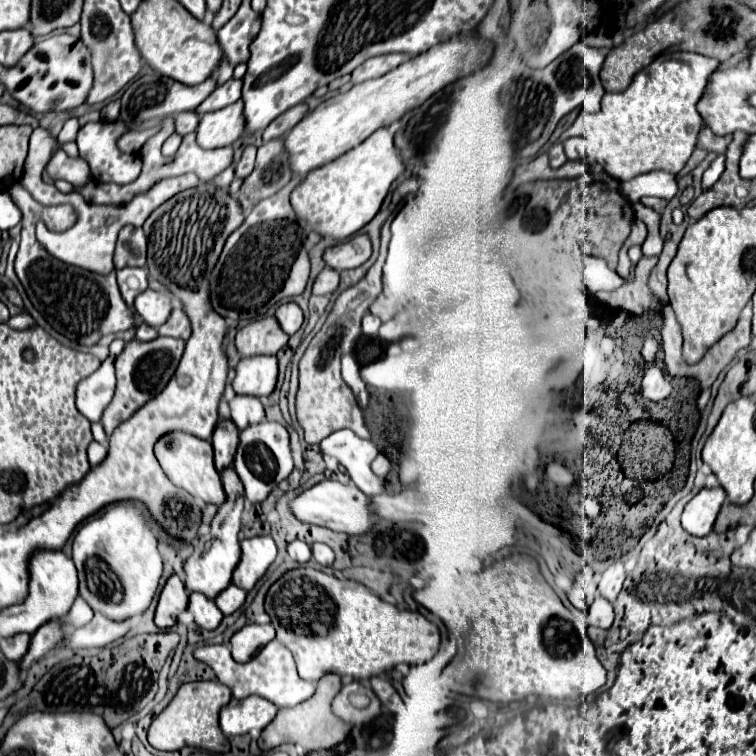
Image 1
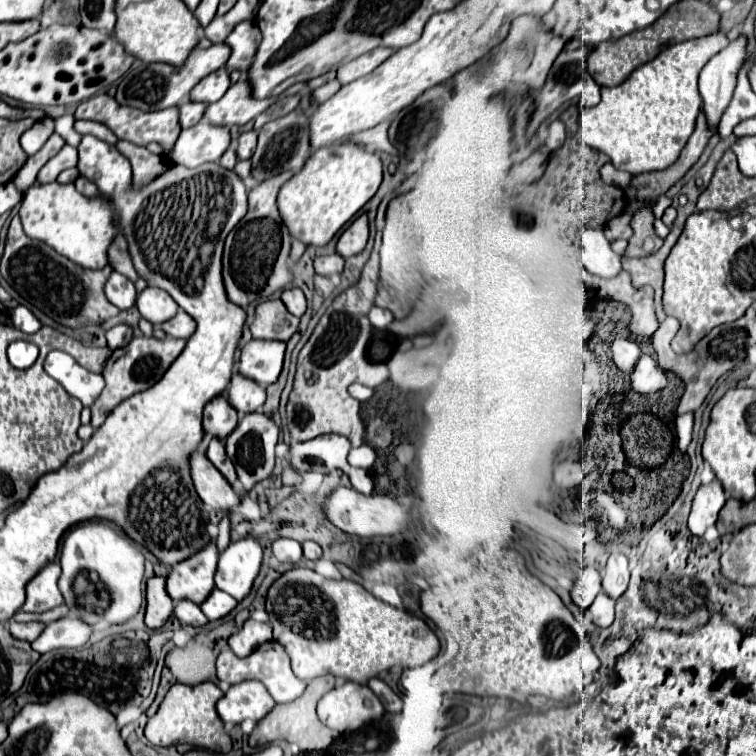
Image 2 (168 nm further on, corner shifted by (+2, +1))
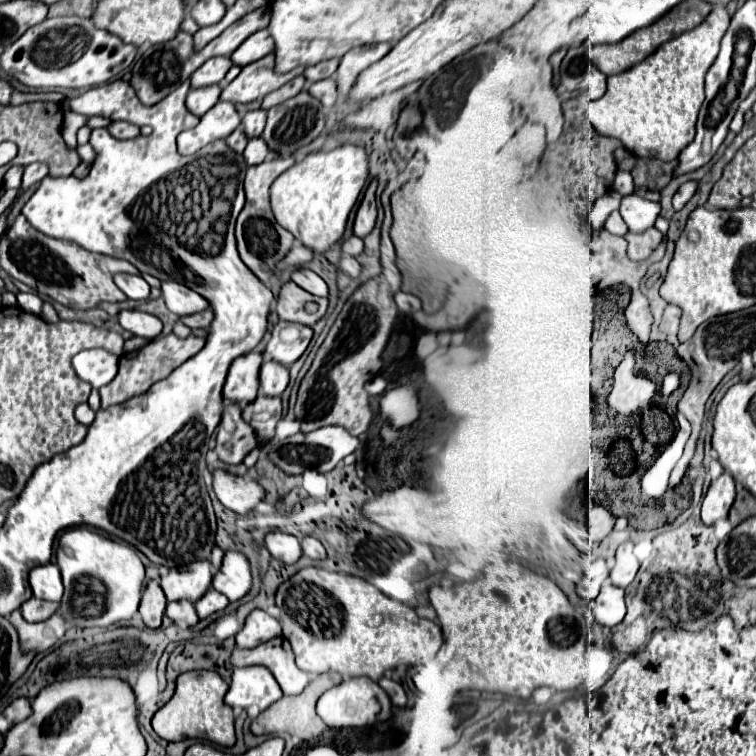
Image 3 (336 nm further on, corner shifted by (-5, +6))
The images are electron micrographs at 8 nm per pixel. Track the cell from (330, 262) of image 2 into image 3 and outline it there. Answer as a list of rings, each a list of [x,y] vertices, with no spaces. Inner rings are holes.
[[[351,236],[349,240],[345,240],[341,244],[341,252],[349,254],[349,256],[359,256],[363,252],[363,240],[357,238],[357,236]]]

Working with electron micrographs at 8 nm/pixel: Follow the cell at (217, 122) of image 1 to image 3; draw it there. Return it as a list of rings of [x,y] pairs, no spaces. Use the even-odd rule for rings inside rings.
[[[273,54],[267,58],[261,58],[253,64],[247,64],[241,74],[223,88],[221,100],[233,102],[233,104],[249,104],[255,100],[263,100],[269,92],[281,88],[285,82],[291,82],[293,78],[301,76],[303,68],[291,70],[289,74],[273,74]]]

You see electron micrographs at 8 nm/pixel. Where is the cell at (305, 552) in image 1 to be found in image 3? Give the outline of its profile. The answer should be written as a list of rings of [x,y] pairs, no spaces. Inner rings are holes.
[[[269,532],[265,536],[265,546],[273,558],[277,558],[285,564],[295,564],[303,554],[301,540],[297,536],[285,534],[285,532]]]

